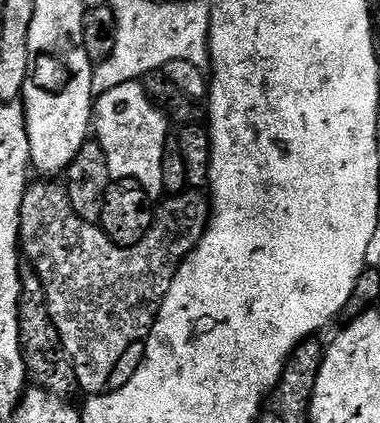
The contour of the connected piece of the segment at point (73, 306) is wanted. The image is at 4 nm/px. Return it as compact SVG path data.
M39 182L43 184L32 183L28 187L27 193L23 196L23 201L19 207L19 243L21 245L22 255L25 257L26 263L35 268L36 274L40 276L41 282L44 284L45 294L48 298L49 314L56 324L57 333L61 336L61 342L64 344L65 350L72 363L75 365L76 382L80 389L84 388L87 394L103 394L108 391L107 383L109 382L109 374L113 374L113 366L117 366L121 354L125 354L125 350L129 350L129 346L146 341L147 335L151 332L151 327L155 325L157 314L161 310L161 306L165 302L165 294L169 294L169 286L175 281L175 276L179 273L179 268L186 262L187 255L194 250L201 242L201 238L207 229L207 221L211 219L211 206L208 197L199 190L188 190L178 194L171 194L166 197L156 207L155 221L151 223L151 229L145 234L145 238L141 238L141 242L137 242L131 248L122 248L111 241L99 224L86 224L80 216L73 210L73 202L69 202L66 187L55 185L55 182Z

